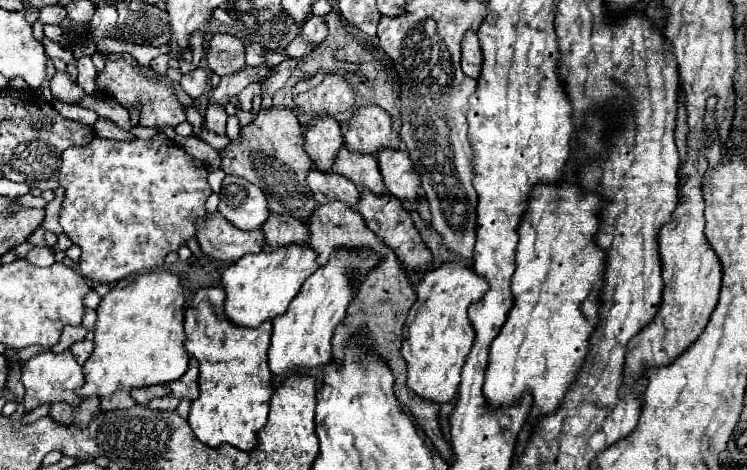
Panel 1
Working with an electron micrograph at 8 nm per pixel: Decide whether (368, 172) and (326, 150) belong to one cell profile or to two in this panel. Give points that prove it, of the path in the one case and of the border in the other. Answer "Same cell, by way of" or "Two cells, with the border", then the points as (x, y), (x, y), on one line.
Two cells, with the border (331, 172), (334, 157), (336, 157), (336, 153), (338, 153), (340, 147), (344, 146)

